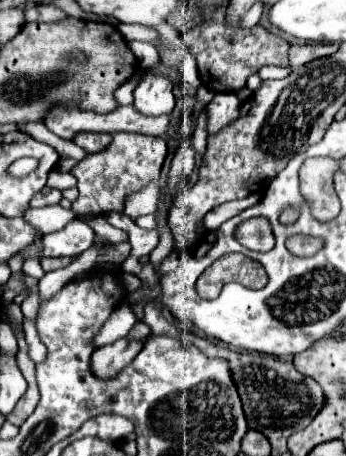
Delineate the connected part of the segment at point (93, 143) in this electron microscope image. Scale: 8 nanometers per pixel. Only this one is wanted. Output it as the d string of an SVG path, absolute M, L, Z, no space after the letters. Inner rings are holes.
M82 132L82 134L74 136L74 142L80 148L84 148L86 152L100 152L110 144L110 140L112 140L110 134L86 134L86 132Z

